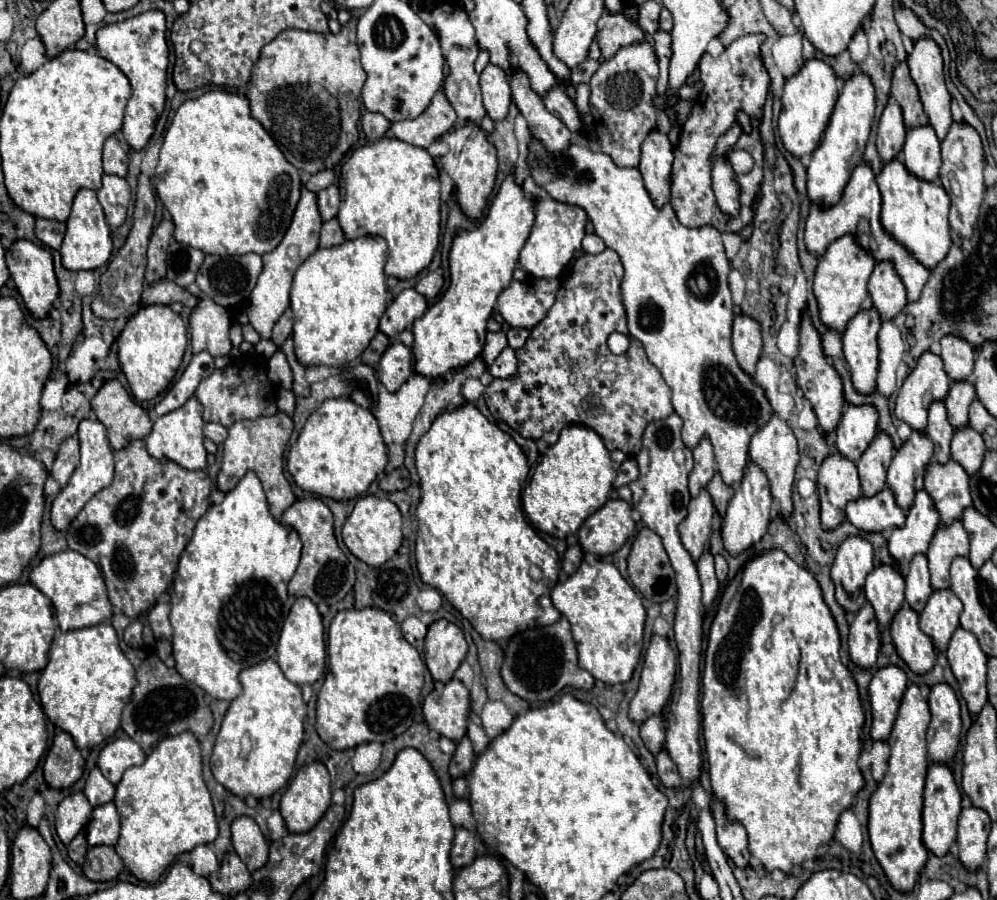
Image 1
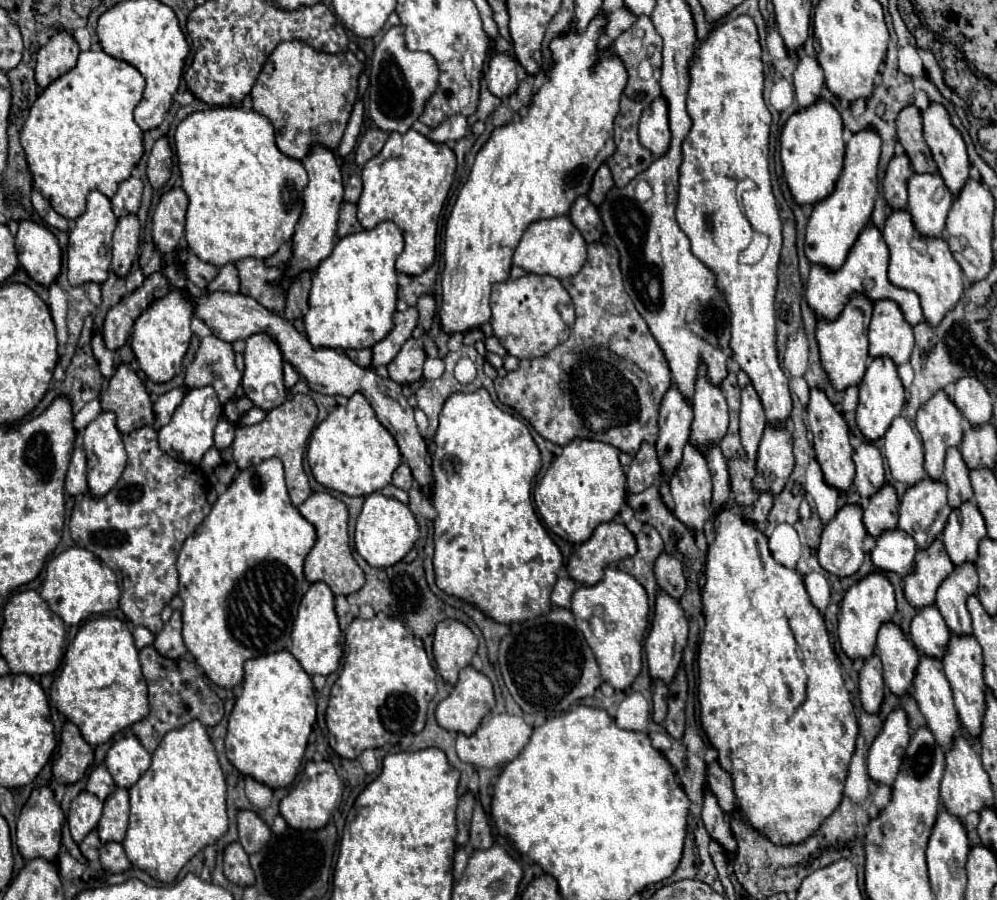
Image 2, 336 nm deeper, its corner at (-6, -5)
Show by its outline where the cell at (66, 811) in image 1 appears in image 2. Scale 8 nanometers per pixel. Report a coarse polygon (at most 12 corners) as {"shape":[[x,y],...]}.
{"shape":[[82,791],[70,803],[68,825],[80,843],[98,825],[102,801]]}

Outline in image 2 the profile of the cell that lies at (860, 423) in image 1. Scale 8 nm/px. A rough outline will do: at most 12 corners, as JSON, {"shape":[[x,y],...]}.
{"shape":[[870,441],[854,449],[854,487],[872,497],[884,485],[884,465]]}

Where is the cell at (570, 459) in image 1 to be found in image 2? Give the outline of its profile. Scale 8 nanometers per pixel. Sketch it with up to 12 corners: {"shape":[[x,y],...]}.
{"shape":[[574,439],[534,489],[550,531],[584,543],[626,499],[620,451]]}

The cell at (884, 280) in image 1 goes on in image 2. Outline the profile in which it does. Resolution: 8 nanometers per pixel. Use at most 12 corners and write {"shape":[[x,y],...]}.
{"shape":[[896,301],[874,303],[870,355],[910,359],[914,335]]}

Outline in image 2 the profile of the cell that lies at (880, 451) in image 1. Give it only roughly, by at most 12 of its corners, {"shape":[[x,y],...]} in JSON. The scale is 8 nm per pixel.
{"shape":[[890,483],[868,499],[864,525],[870,535],[894,529],[898,495]]}

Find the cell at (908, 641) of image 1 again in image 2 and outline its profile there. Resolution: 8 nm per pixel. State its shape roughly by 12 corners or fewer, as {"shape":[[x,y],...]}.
{"shape":[[920,655],[912,697],[948,751],[960,729],[940,659]]}

